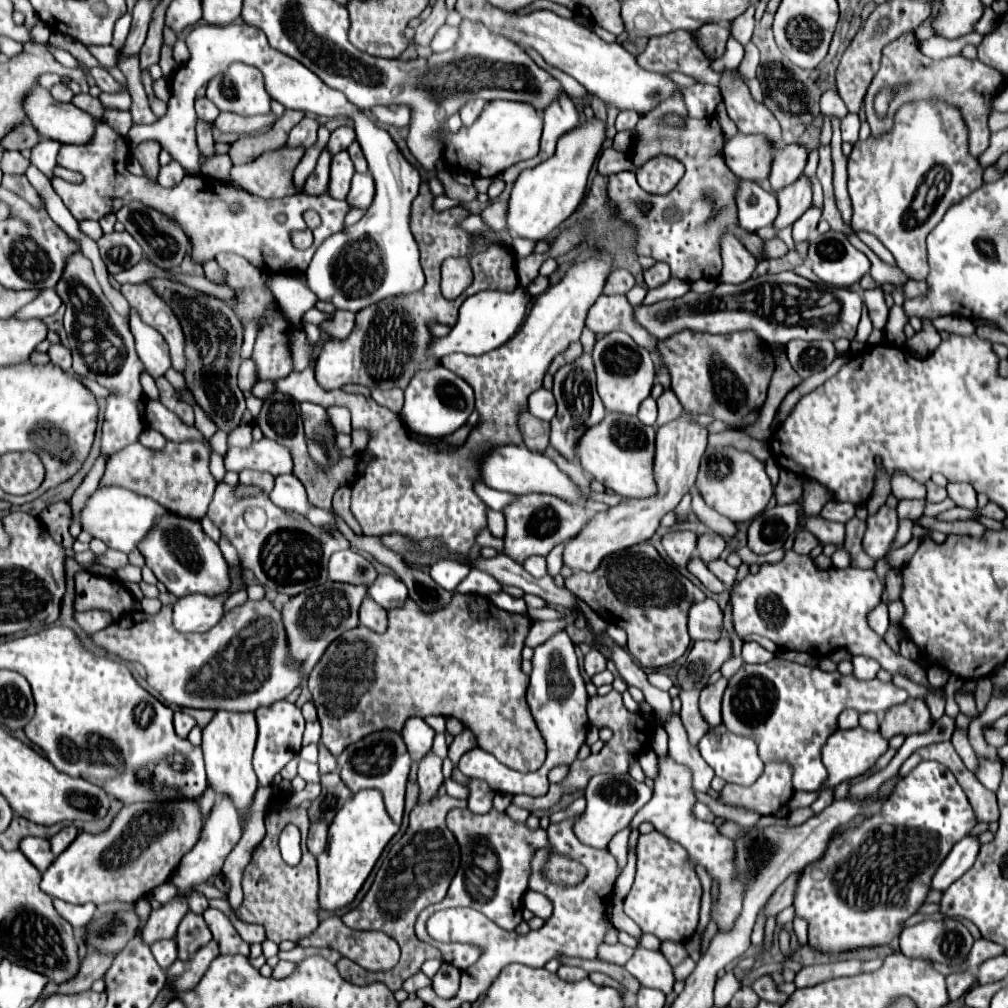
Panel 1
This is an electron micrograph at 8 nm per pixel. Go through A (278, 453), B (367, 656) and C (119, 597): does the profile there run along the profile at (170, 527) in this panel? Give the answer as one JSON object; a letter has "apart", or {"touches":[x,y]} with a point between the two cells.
{"A":"apart","B":"apart","C":"apart"}

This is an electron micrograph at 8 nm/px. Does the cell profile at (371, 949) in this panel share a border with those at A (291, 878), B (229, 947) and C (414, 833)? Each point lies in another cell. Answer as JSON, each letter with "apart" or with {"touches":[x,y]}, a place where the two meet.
{"A":{"touches":[309,934]},"B":"apart","C":{"touches":[372,930]}}

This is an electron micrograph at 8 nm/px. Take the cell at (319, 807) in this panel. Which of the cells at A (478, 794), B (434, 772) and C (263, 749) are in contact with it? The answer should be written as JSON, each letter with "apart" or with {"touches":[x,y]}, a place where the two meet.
{"A":"apart","B":"apart","C":"apart"}

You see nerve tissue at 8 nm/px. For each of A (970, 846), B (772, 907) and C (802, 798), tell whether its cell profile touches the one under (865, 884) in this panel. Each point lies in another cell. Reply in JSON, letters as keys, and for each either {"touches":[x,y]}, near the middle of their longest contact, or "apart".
{"A":{"touches":[944,859]},"B":{"touches":[794,889]},"C":"apart"}

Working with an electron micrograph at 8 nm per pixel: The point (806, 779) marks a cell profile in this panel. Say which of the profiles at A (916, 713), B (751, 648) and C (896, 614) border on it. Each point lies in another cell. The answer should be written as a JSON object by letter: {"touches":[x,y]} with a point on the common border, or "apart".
{"A":{"touches":[894,705]},"B":{"touches":[758,663]},"C":"apart"}

